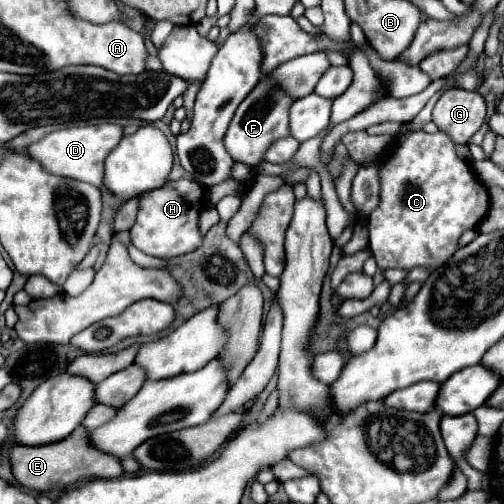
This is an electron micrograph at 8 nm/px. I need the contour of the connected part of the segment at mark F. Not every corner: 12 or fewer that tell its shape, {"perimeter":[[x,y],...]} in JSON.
{"perimeter":[[262,76],[238,106],[226,150],[258,166],[288,138],[292,96]]}

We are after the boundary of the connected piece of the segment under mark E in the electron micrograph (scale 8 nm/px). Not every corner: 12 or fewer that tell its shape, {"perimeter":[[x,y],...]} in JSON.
{"perimeter":[[80,426],[46,446],[12,446],[14,478],[28,490],[64,490],[118,478],[118,458],[88,446]]}

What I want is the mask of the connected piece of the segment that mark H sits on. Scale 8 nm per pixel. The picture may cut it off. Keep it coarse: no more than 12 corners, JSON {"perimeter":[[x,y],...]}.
{"perimeter":[[169,181],[142,194],[130,240],[174,258],[200,246],[202,190]]}

